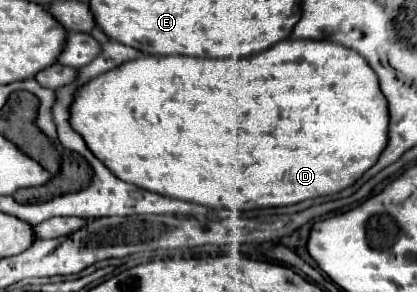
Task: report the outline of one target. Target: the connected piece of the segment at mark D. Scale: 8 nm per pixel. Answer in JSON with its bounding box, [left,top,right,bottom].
[70,38,388,212]

